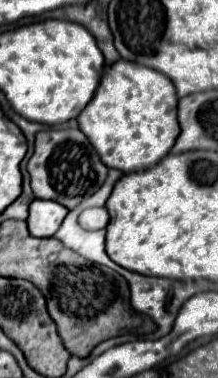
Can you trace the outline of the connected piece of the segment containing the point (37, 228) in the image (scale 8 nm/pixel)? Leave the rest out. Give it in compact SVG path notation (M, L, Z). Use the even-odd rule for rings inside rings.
M34 199L30 203L30 215L28 215L28 229L34 237L52 237L54 231L64 221L64 215L68 215L68 209L54 201L42 201Z

